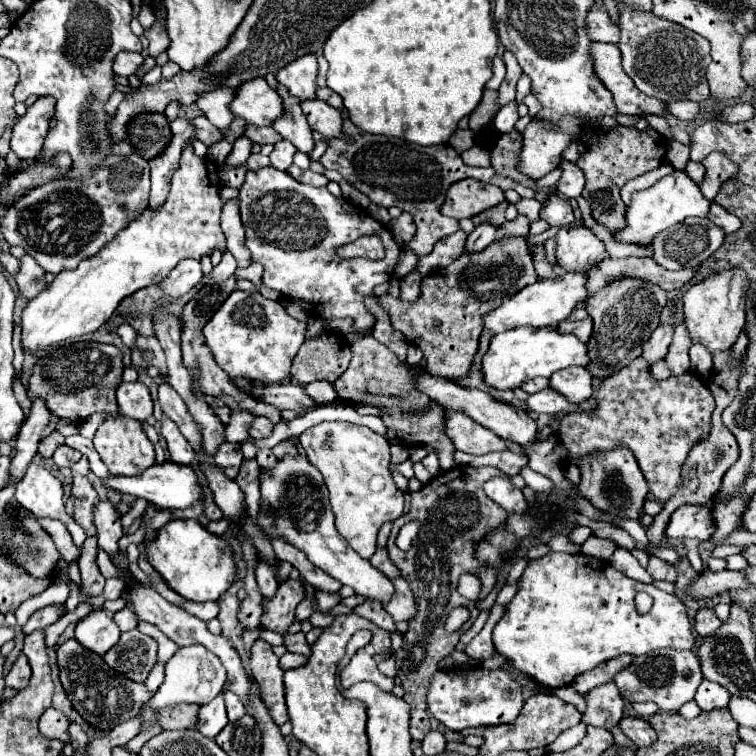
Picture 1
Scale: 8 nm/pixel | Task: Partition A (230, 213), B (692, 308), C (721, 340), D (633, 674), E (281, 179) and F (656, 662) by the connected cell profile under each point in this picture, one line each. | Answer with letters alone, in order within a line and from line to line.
A
B C
D F
E

